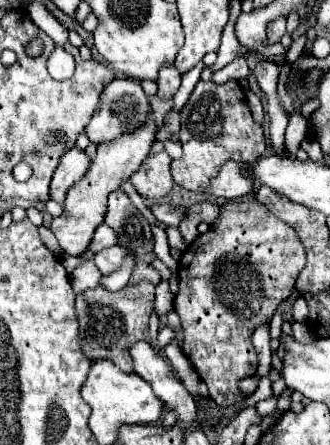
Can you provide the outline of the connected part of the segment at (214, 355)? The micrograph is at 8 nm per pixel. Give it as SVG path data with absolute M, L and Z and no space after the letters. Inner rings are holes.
M256 198L228 202L222 206L220 218L210 226L208 232L200 234L182 254L178 262L180 292L174 300L174 310L178 314L184 330L184 354L188 356L192 368L208 384L210 398L218 406L234 406L246 396L238 382L242 378L254 376L258 368L258 356L252 346L252 332L264 320L268 320L280 302L288 300L294 290L294 282L306 264L306 254L296 232L286 226L286 222L272 216L262 202Z

